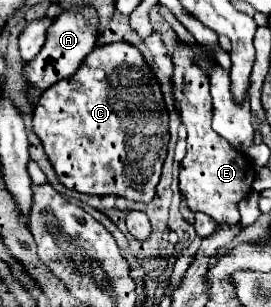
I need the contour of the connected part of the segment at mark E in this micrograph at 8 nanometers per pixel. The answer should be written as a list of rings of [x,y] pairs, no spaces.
[[[178,43],[178,51],[172,57],[176,87],[174,97],[180,99],[180,117],[188,129],[188,153],[180,163],[180,193],[186,197],[186,205],[192,213],[206,213],[216,223],[236,223],[240,221],[238,201],[252,191],[254,169],[248,159],[244,159],[226,139],[222,139],[210,127],[212,121],[212,97],[208,75],[196,65],[190,47]]]

